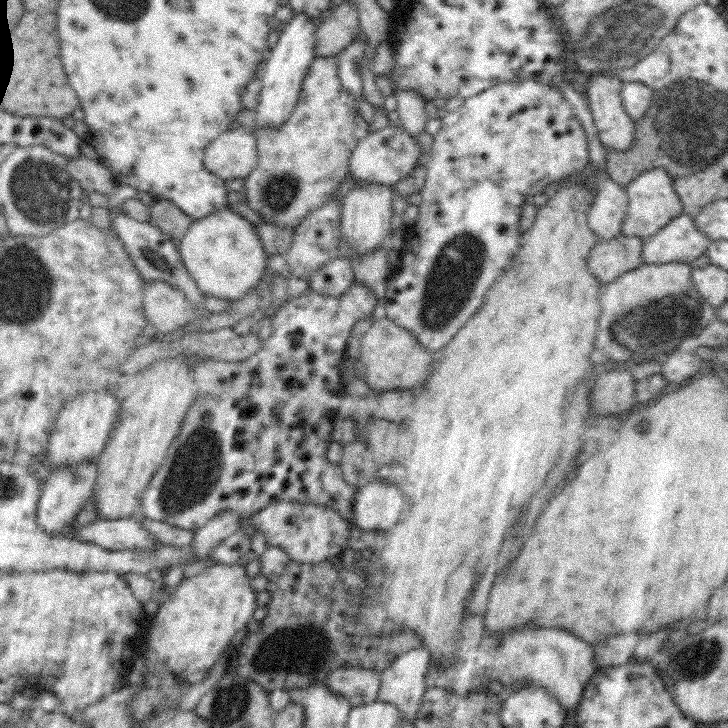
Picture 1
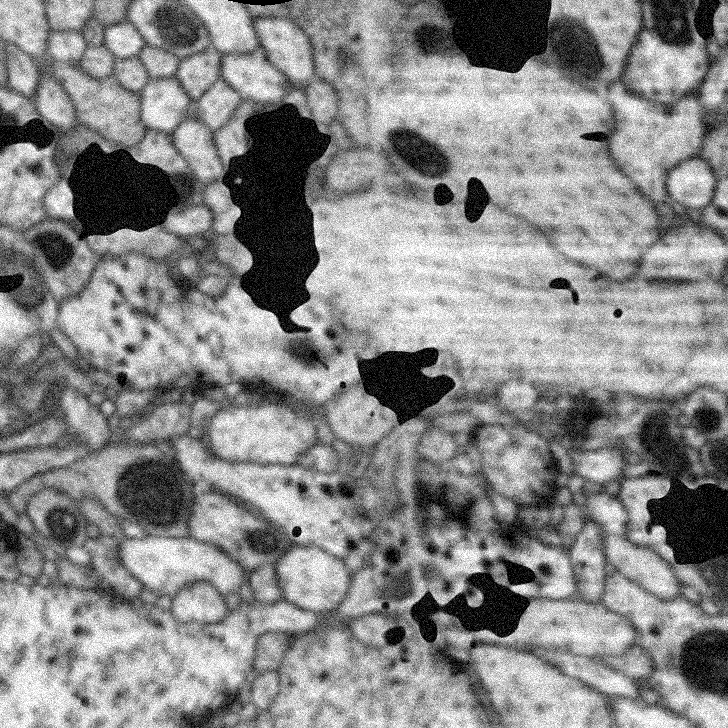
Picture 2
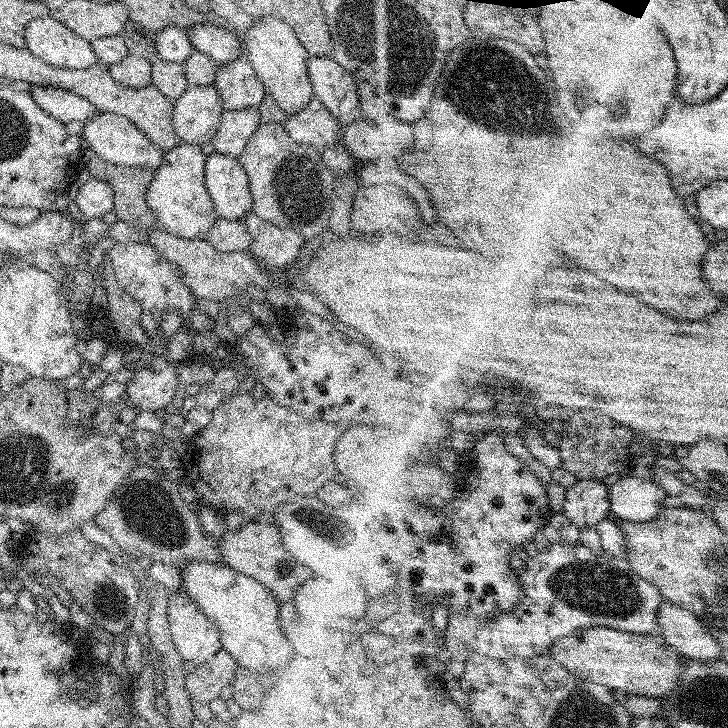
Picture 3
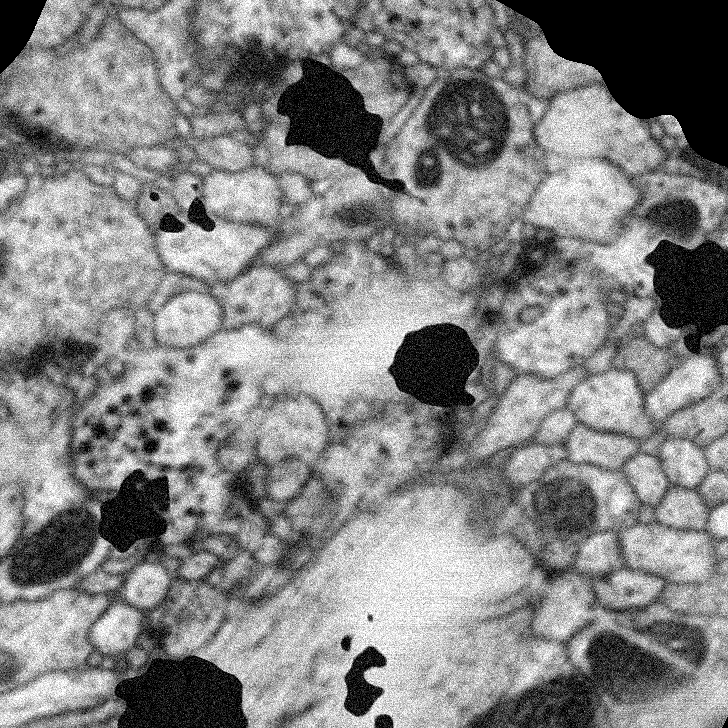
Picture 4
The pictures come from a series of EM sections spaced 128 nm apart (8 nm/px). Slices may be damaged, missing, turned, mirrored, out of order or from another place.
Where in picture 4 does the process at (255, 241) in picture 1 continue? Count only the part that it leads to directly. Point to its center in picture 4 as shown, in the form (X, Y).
(184, 321)

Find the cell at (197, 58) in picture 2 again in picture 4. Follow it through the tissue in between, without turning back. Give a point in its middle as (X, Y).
(682, 508)

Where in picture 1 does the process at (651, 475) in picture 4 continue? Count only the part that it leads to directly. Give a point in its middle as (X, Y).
(714, 284)

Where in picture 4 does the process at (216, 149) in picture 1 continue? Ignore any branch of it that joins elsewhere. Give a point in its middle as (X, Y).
(252, 197)

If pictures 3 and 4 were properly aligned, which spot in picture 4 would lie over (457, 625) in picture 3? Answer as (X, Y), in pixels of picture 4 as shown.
(101, 402)

